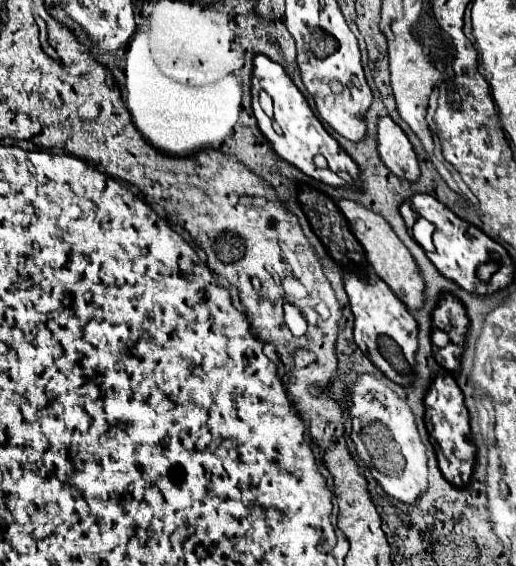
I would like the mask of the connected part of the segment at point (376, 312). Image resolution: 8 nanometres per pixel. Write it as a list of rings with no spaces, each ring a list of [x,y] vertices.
[[[344,269],[344,287],[346,287],[348,299],[350,299],[350,309],[352,309],[354,319],[356,319],[354,321],[354,339],[356,339],[356,345],[394,383],[408,385],[410,379],[404,377],[404,375],[400,375],[396,369],[392,369],[392,365],[380,355],[376,339],[378,339],[378,335],[390,335],[402,347],[404,357],[408,359],[408,363],[414,365],[414,353],[416,353],[416,347],[418,347],[418,341],[416,341],[418,323],[416,323],[416,319],[408,313],[406,305],[392,293],[392,289],[374,271],[370,271],[370,283],[364,283],[360,275],[348,273],[348,269]]]

